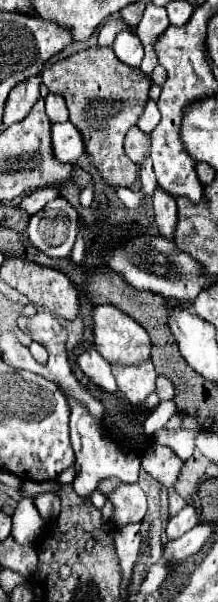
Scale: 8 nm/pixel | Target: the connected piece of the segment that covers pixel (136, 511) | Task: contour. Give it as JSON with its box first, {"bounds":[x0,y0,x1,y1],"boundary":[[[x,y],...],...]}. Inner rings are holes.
{"bounds":[108,484,146,526],"boundary":[[[120,484],[110,494],[108,500],[114,506],[112,522],[124,526],[130,522],[140,522],[146,514],[146,496],[138,484]]]}

